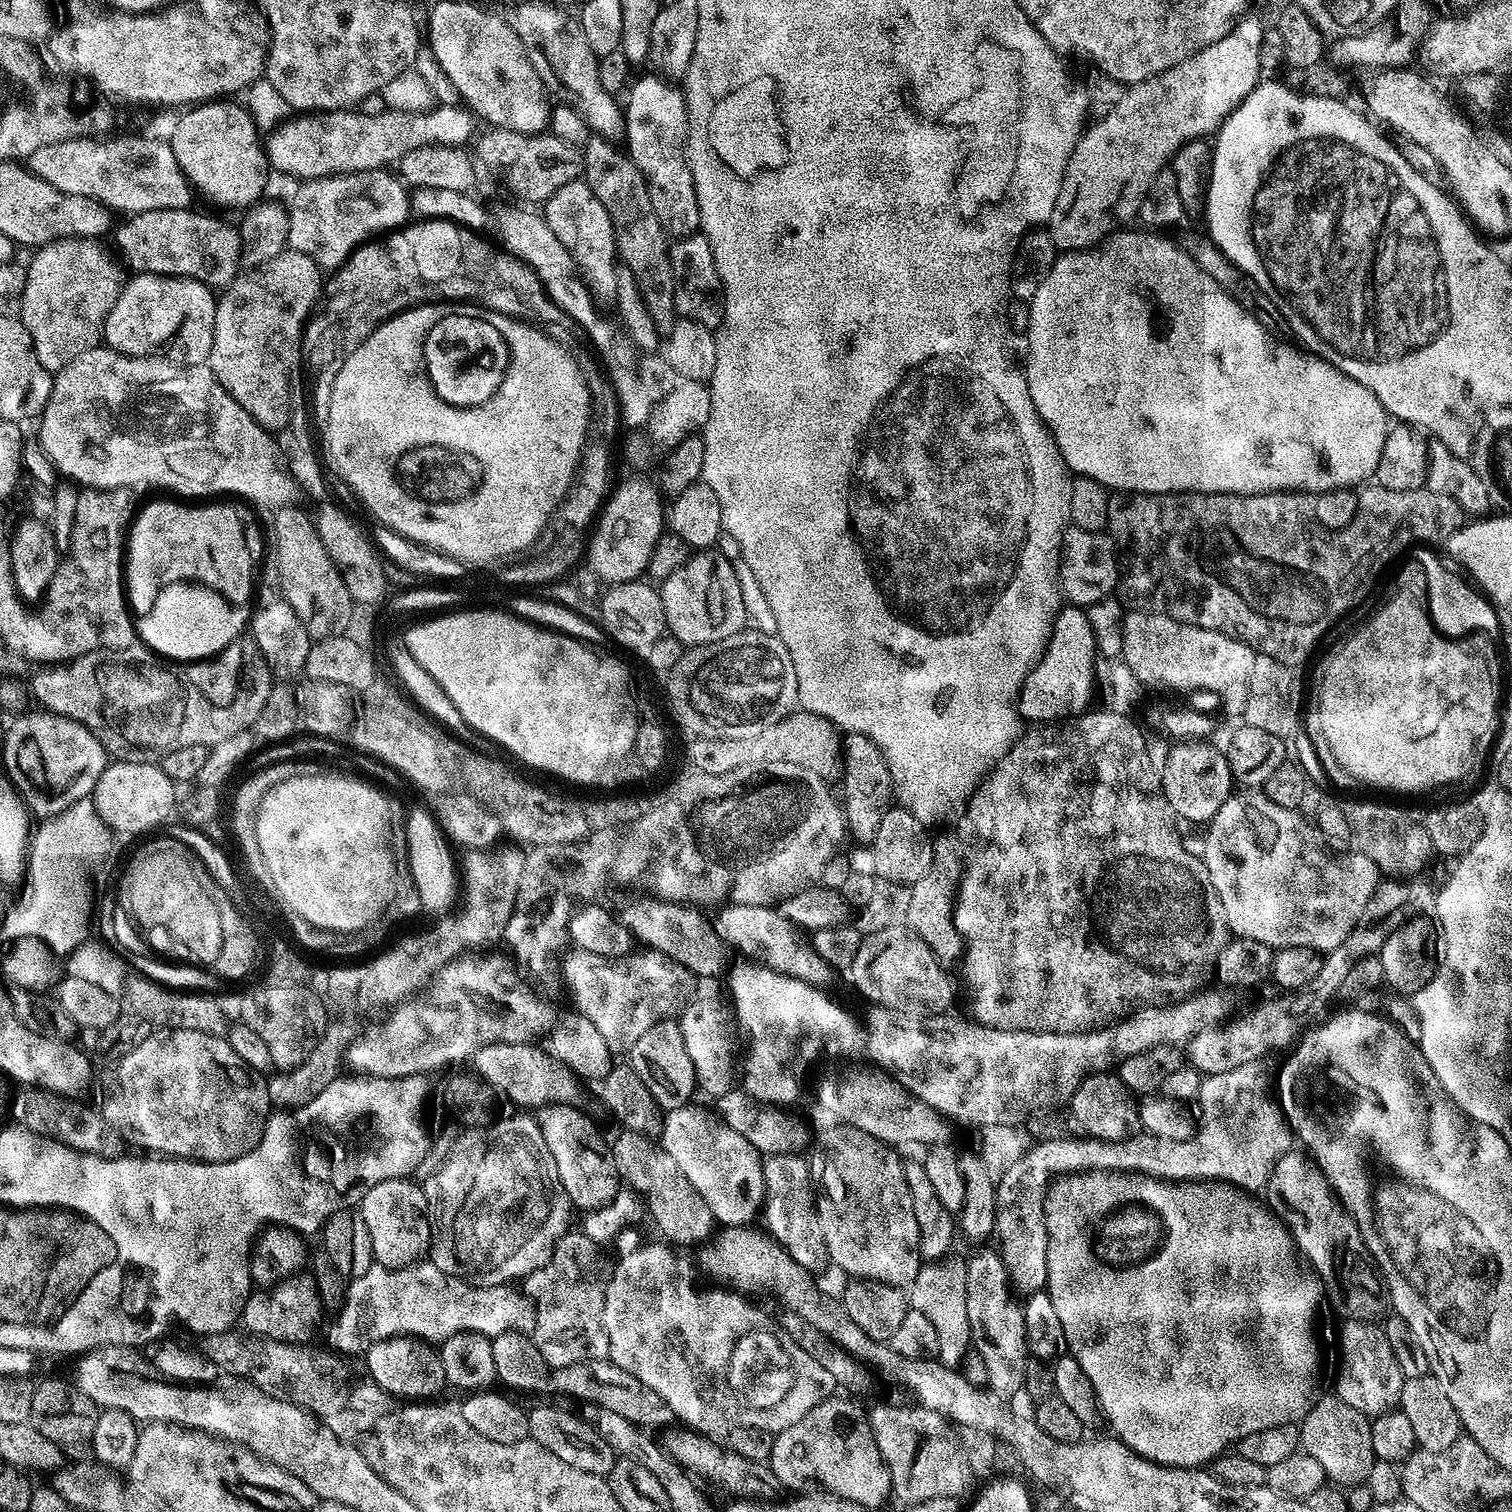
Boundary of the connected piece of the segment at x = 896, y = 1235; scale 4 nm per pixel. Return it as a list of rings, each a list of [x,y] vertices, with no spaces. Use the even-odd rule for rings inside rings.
[[[842,1123],[835,1127],[824,1136],[825,1146],[832,1149],[824,1160],[824,1169],[818,1172],[816,1198],[829,1261],[837,1264],[848,1278],[893,1284],[896,1288],[911,1285],[921,1270],[922,1257],[918,1221],[914,1218],[914,1206],[910,1202],[910,1186],[906,1186],[904,1177],[905,1161],[900,1160],[896,1153],[899,1151],[893,1145],[882,1143],[866,1134],[866,1130]]]

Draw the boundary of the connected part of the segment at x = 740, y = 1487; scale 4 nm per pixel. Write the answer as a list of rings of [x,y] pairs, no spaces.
[[[672,1426],[664,1434],[662,1447],[668,1453],[669,1458],[675,1464],[681,1464],[685,1472],[699,1478],[705,1485],[713,1484],[714,1487],[721,1488],[722,1491],[729,1492],[732,1496],[737,1496],[737,1501],[740,1502],[776,1502],[781,1499],[782,1485],[768,1464],[749,1462],[747,1458],[734,1454],[734,1450],[717,1442],[713,1437],[703,1436],[700,1432],[694,1432],[690,1428]]]

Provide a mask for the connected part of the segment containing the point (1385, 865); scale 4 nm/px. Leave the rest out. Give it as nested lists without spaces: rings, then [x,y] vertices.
[[[1356,804],[1350,808],[1352,822],[1351,847],[1366,854],[1370,862],[1388,878],[1408,878],[1416,876],[1434,856],[1430,834],[1426,834],[1423,823],[1407,816],[1400,808],[1391,808],[1388,804]]]

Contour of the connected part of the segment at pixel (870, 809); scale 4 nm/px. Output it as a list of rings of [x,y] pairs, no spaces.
[[[853,733],[849,735],[842,748],[842,781],[844,780],[844,796],[842,807],[847,831],[864,846],[871,846],[874,834],[878,834],[878,825],[882,822],[882,814],[886,814],[894,804],[892,775],[886,766],[880,748],[874,746],[865,736]]]

